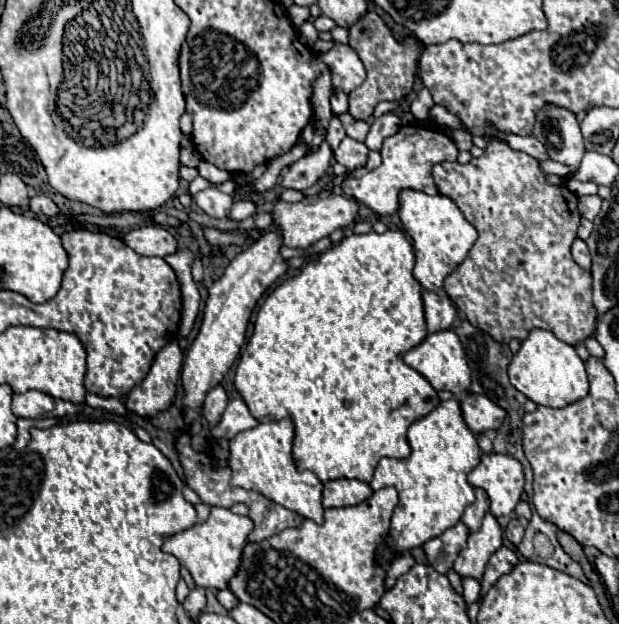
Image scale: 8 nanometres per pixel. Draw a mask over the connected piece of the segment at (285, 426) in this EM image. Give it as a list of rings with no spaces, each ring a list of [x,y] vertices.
[[[290,418],[258,424],[256,428],[244,430],[230,440],[230,468],[232,468],[232,484],[254,490],[270,498],[272,502],[302,514],[304,518],[314,520],[316,524],[324,522],[322,508],[322,482],[314,472],[300,472],[292,460],[292,440],[294,440],[294,424]]]

